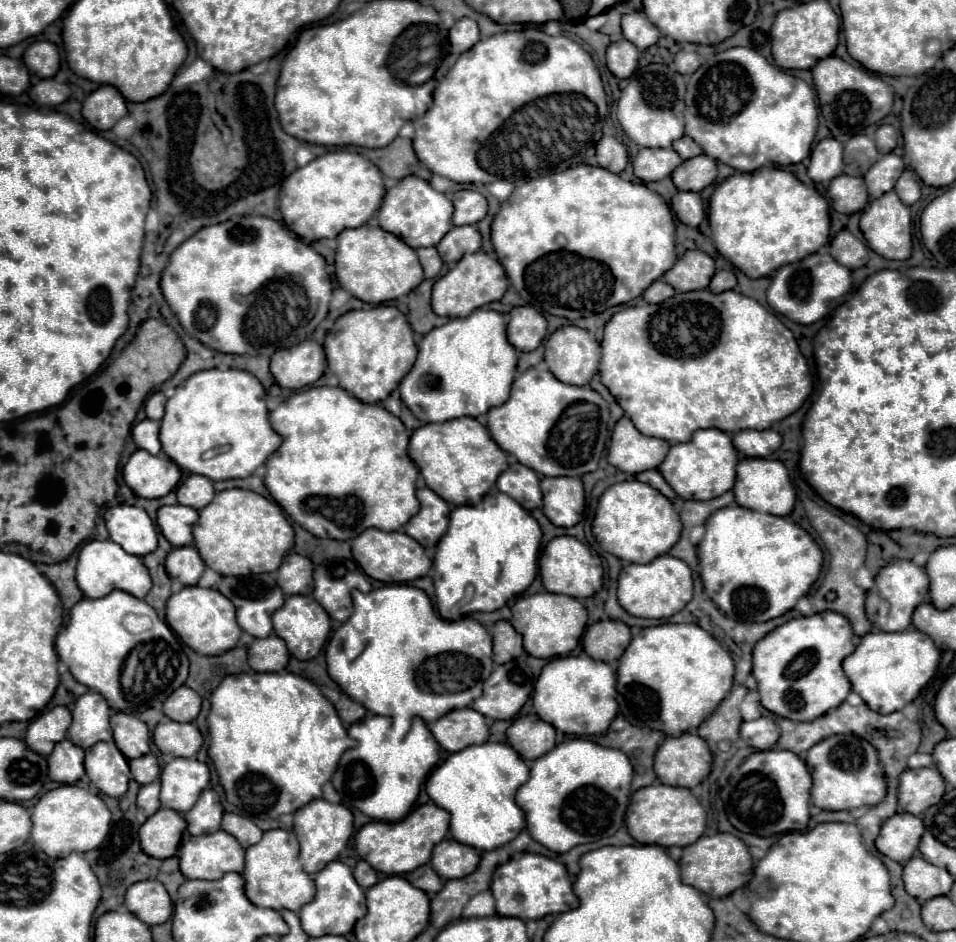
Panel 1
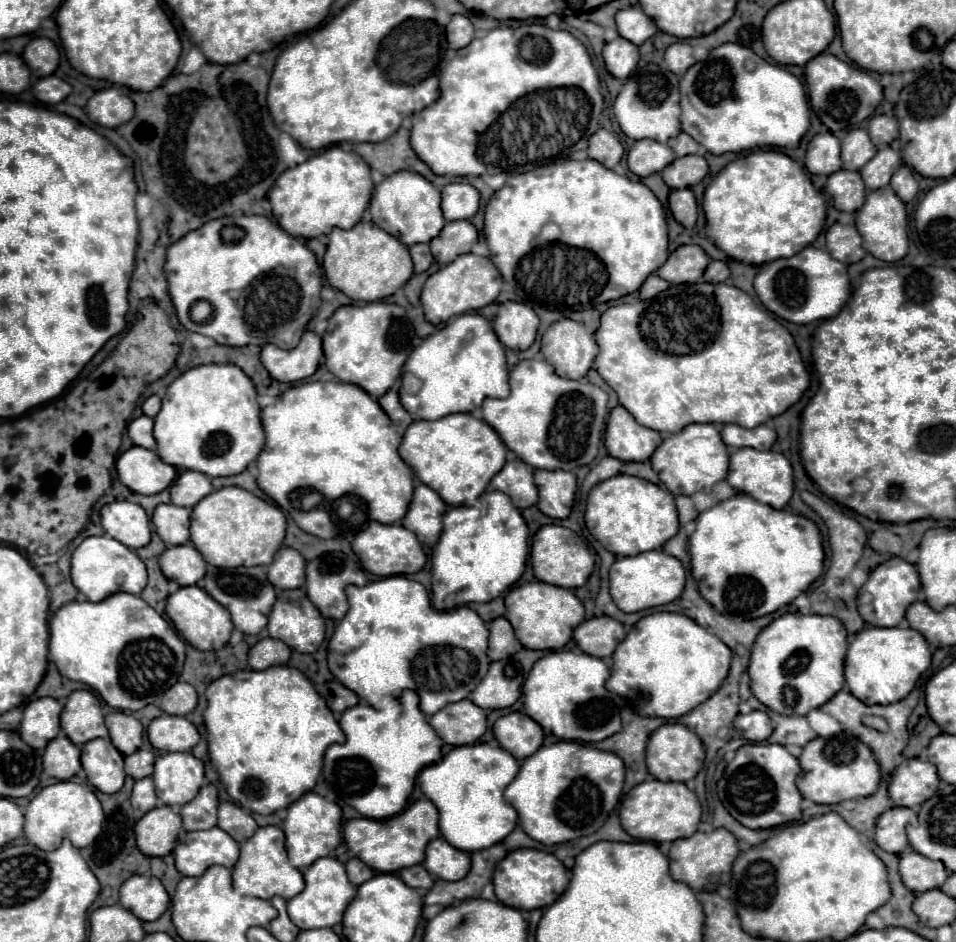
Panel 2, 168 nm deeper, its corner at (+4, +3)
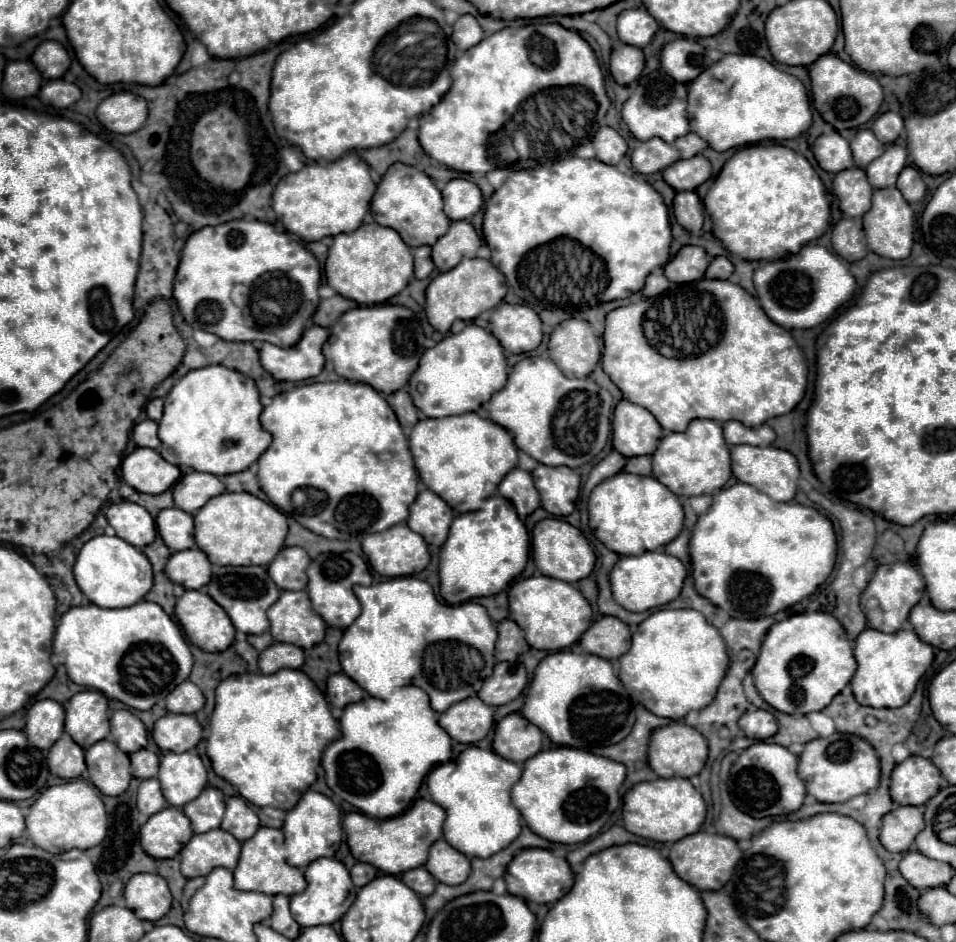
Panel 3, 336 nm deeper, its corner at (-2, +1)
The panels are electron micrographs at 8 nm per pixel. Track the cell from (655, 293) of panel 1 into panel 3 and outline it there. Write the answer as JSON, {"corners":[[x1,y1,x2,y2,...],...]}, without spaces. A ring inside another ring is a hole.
{"corners":[[654,270,654,272,646,278,646,286,642,288,642,294,644,294,646,298,652,298,652,296,658,296,658,294,662,294,664,290,668,290,668,286,670,286,670,282,668,282,668,278,664,276,664,272,662,272,662,270]]}

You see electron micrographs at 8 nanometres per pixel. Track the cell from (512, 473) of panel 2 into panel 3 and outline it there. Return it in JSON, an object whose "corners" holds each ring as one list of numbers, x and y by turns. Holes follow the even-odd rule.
{"corners":[[522,468,510,470,504,476,504,482,498,484,498,492,514,504,520,518,526,518,540,506,540,496,538,490,534,488,534,480,530,472]]}

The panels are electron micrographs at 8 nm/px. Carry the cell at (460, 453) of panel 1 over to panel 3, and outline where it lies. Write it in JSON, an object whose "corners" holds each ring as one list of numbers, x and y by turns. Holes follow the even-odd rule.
{"corners":[[474,412,420,420,410,434,410,452,420,480,456,512,478,510,482,500,496,492,502,476,518,462,510,432]]}

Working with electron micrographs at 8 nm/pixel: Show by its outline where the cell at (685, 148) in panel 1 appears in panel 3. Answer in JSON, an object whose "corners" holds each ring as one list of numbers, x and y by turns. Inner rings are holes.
{"corners":[[694,132,678,138,678,140,674,142,674,146,680,150,680,156,682,156,682,158,696,156,696,154,700,154,702,150,708,148,708,144,706,144,698,134,694,134]]}

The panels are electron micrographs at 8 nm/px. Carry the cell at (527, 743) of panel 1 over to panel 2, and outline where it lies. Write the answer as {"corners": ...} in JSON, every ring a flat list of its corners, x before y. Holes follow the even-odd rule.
{"corners":[[510,712,494,722,494,738,498,740,500,748,508,750,518,760,524,760,540,748,544,732,540,724,532,722,532,718,526,714]]}

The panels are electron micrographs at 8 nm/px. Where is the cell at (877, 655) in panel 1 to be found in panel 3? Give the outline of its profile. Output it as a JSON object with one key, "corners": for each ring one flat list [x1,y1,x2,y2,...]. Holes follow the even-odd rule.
{"corners":[[866,628,856,638,854,658,858,662,858,670,850,686,856,700,862,706,872,708,900,708,910,700,918,680,930,668,934,660,934,650,930,644,922,642,914,630,898,630,894,634,886,634,874,628]]}

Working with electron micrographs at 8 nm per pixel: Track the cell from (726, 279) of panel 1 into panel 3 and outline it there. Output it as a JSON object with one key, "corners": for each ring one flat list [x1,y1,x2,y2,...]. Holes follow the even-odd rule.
{"corners":[[718,256,710,262,708,270,706,270,706,278,718,278,718,280,728,280,734,272,732,262,726,256]]}

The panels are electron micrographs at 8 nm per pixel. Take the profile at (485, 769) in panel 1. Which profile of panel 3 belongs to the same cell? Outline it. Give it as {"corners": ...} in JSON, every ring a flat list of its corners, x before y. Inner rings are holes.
{"corners":[[470,746,458,758,432,768,426,784,432,800,446,810,446,842,470,858,490,858,516,840,520,834,520,812,510,802,510,790,520,776,522,770,518,764,494,754,492,750,476,746]]}

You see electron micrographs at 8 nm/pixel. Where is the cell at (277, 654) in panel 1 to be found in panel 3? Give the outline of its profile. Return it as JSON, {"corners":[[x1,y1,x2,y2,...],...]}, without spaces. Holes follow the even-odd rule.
{"corners":[[274,642,272,646,268,646,266,650,260,652,258,658,258,666,262,674,274,674,276,670,282,668,300,668,302,664,304,664,302,648,282,642]]}

